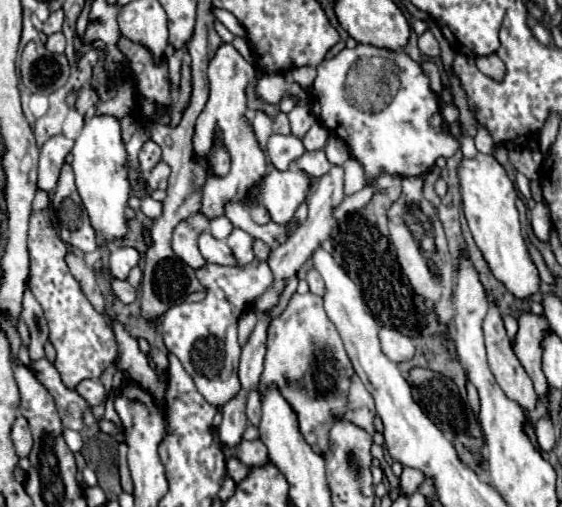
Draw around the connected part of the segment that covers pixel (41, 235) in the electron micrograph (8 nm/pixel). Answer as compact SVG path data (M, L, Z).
M38 190L36 198L34 198L34 206L32 206L32 216L30 216L30 232L28 232L28 250L30 250L30 288L32 294L36 296L36 300L40 302L44 316L48 320L48 328L50 328L50 342L56 348L56 370L62 376L62 382L68 388L74 388L78 382L86 380L86 378L100 378L100 374L118 358L118 346L114 340L114 332L112 326L106 322L106 316L96 312L92 308L92 304L88 302L88 298L84 296L82 288L78 286L78 280L70 274L64 256L68 252L66 244L58 238L52 218L50 218L50 198L46 192Z

